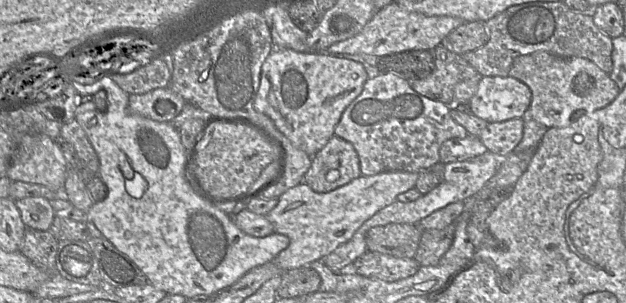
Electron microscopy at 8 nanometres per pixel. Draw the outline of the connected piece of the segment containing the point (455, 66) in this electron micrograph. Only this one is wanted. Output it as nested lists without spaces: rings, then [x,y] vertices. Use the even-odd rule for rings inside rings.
[[[442,45],[434,49],[435,68],[424,79],[408,80],[419,94],[432,100],[454,106],[454,87],[464,80],[480,81],[483,77],[460,54]]]

